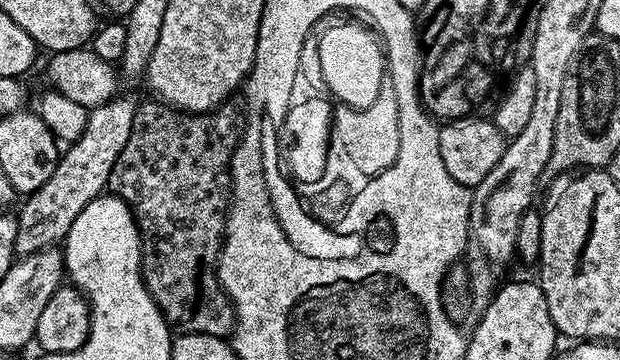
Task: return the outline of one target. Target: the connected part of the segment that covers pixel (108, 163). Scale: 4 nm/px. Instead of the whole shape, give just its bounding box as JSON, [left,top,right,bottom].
[16,96,137,255]

